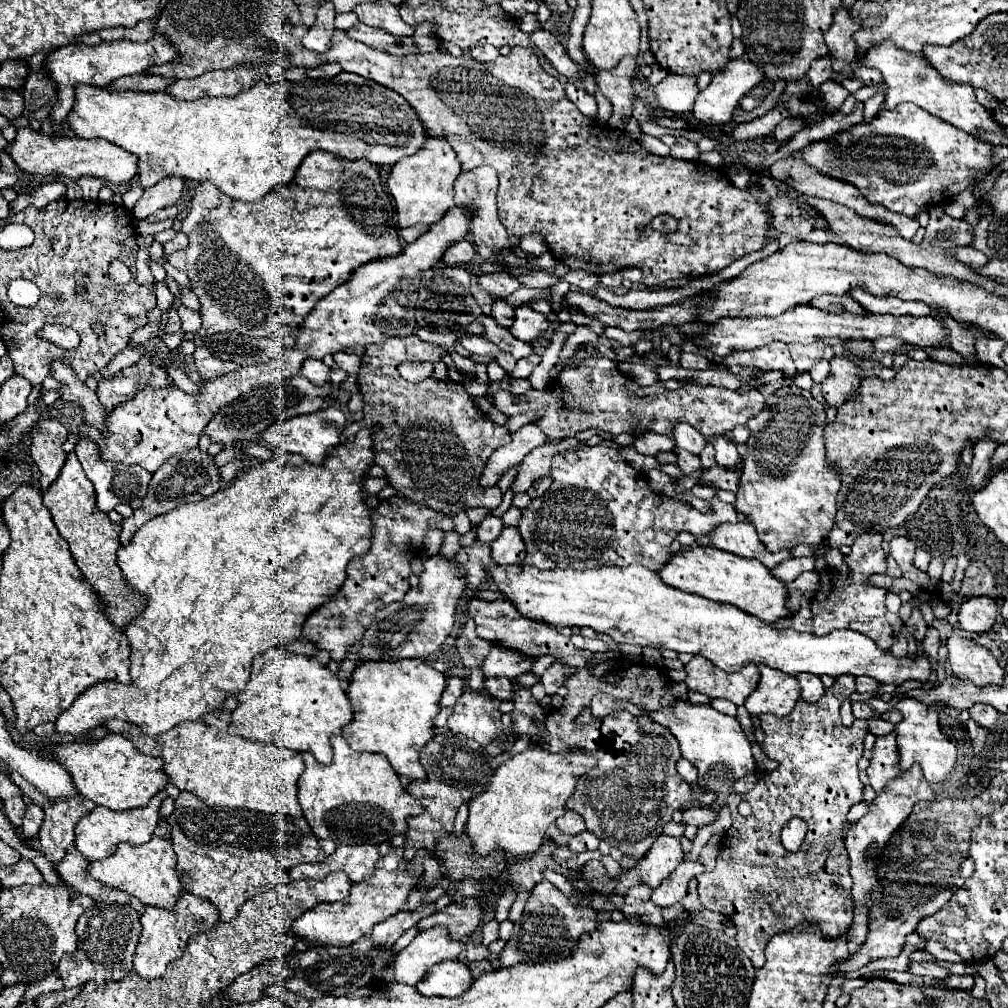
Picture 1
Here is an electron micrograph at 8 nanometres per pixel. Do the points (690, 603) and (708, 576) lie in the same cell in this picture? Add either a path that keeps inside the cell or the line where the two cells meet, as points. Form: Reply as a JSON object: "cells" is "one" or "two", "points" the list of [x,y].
{"cells":"two","points":[[660,578],[666,584],[679,588],[684,592],[697,594],[716,602],[733,604],[736,607]]}

